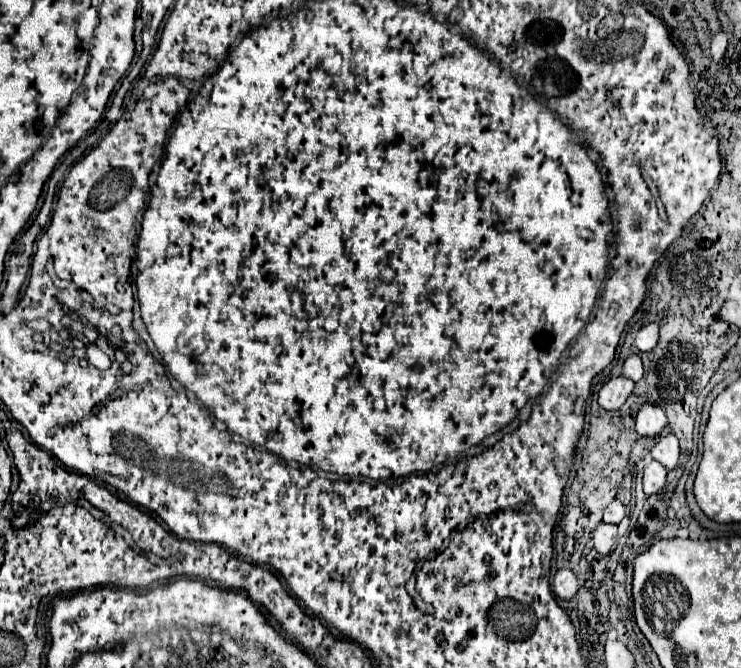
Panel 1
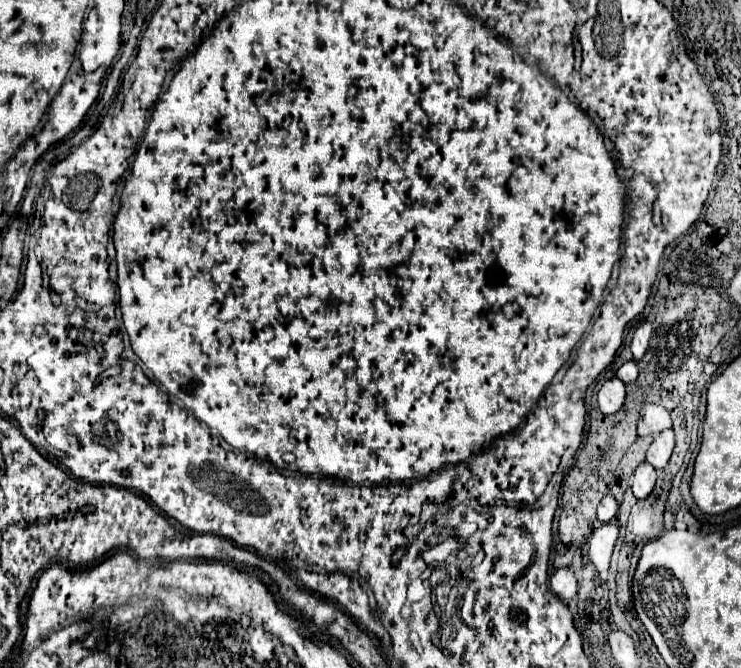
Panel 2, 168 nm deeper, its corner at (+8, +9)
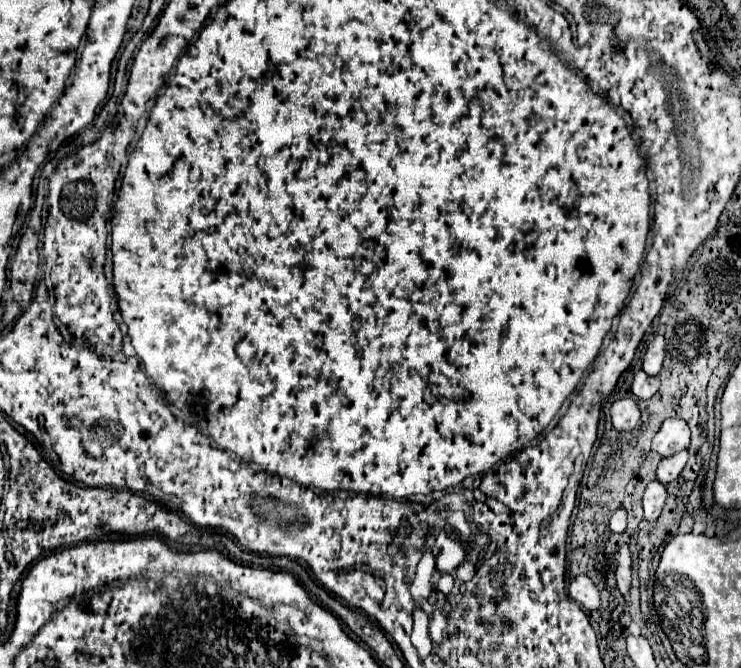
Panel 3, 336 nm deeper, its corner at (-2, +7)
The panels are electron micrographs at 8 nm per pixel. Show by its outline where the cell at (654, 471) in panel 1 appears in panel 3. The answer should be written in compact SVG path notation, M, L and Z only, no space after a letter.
M650 481L642 501L644 501L644 519L656 521L664 509L664 503L666 503L666 487L658 481Z

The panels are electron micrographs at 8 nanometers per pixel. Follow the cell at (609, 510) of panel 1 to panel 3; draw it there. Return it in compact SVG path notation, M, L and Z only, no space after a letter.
M622 507L612 515L612 519L610 519L610 529L612 529L614 533L624 533L624 531L626 531L626 511L624 511Z

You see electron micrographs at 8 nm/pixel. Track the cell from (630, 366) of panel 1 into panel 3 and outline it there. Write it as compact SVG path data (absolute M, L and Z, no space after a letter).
M638 371L636 377L634 377L634 383L632 383L632 393L638 397L638 399L650 399L660 387L660 379L658 377L648 377L644 371Z

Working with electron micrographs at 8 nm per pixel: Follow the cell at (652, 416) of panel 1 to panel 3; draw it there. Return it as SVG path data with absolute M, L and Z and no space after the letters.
M666 419L652 439L652 451L656 451L660 457L676 455L684 451L690 443L690 429L682 419Z

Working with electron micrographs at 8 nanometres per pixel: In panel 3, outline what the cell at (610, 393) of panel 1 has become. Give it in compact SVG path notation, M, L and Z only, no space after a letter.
M618 399L610 413L616 431L632 431L640 421L640 409L634 399Z

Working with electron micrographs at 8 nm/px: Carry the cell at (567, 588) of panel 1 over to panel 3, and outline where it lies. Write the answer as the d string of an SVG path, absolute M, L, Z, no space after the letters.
M578 575L570 581L570 597L574 601L578 601L584 609L588 611L596 611L600 609L600 593L596 589L596 585L592 583L592 579L588 575Z

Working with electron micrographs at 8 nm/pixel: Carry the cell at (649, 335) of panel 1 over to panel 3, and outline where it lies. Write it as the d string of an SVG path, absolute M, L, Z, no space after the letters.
M656 335L644 355L644 363L642 363L644 373L650 377L658 377L658 373L662 371L662 361L664 361L664 337Z

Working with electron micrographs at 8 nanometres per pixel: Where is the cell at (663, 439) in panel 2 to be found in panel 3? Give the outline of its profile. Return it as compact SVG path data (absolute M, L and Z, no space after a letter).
M682 451L680 455L672 455L672 457L662 459L658 465L658 471L656 471L658 481L664 485L676 481L680 477L684 465L686 465L686 459L688 459L688 451Z

